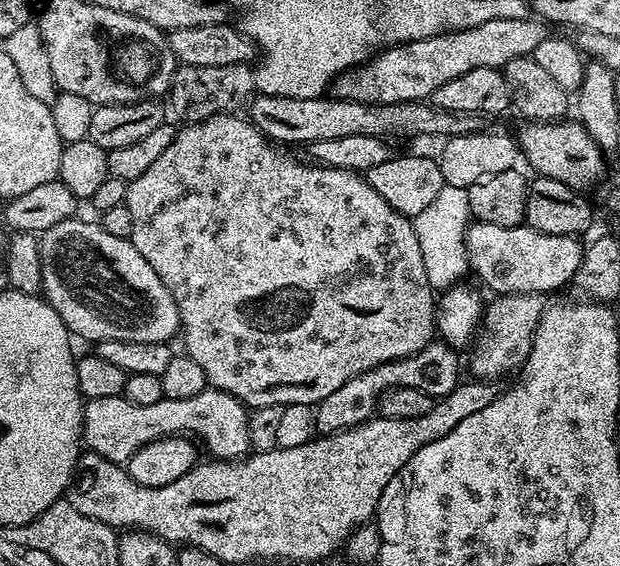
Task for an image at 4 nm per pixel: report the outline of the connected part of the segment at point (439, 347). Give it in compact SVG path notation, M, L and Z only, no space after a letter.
M434 340L411 356L401 358L397 362L384 362L382 366L377 366L373 370L368 370L351 380L347 380L347 384L343 384L343 388L331 392L331 396L327 396L322 402L316 403L316 429L322 435L326 435L338 434L341 430L360 426L361 423L374 417L374 406L380 399L381 393L396 386L422 390L424 394L429 395L434 400L447 396L456 388L459 379L462 377L462 375L460 376L461 370L457 367L457 354L458 351L454 347L448 346L443 341Z

